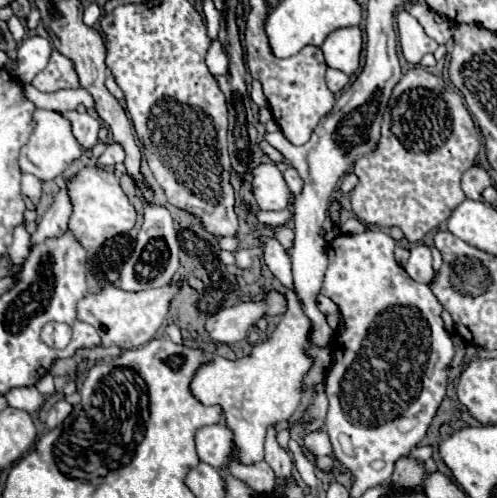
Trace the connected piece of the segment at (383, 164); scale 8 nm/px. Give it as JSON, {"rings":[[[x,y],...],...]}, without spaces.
{"rings":[[[411,68],[393,88],[389,106],[383,114],[381,140],[377,142],[377,148],[373,148],[353,164],[353,174],[359,178],[359,184],[351,192],[353,214],[359,222],[371,228],[399,226],[411,244],[421,240],[441,222],[445,222],[451,216],[453,208],[461,204],[461,200],[465,200],[459,178],[467,168],[473,166],[479,150],[481,144],[477,128],[455,88],[423,68]]]}

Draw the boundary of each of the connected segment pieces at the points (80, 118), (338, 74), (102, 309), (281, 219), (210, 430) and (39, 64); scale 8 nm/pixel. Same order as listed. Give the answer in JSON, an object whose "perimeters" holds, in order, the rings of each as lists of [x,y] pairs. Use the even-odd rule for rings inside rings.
{"perimeters":[[[[65,112],[63,114],[65,118],[69,118],[71,122],[71,128],[73,128],[73,134],[77,138],[77,142],[83,146],[83,148],[93,148],[99,138],[99,128],[101,128],[101,120],[89,116],[89,114],[79,114],[79,112]]],[[[333,68],[327,70],[327,88],[333,94],[339,94],[347,84],[349,84],[349,76],[345,76],[341,70],[333,70]]],[[[107,284],[99,292],[87,294],[77,302],[77,320],[91,324],[99,332],[103,346],[117,346],[121,350],[139,348],[155,338],[157,330],[161,328],[167,316],[169,302],[175,296],[175,292],[177,284],[145,292],[123,292],[121,288]]],[[[257,210],[255,216],[257,216],[263,224],[273,226],[273,228],[285,226],[285,224],[291,220],[291,212],[289,212],[289,210],[281,210],[281,212],[261,212],[261,210]]],[[[225,424],[203,426],[195,432],[195,446],[201,462],[221,468],[221,464],[229,464],[229,452],[233,448],[231,432]]],[[[31,36],[25,38],[19,46],[19,56],[17,56],[17,74],[15,78],[25,86],[31,84],[31,80],[45,68],[49,62],[51,54],[51,42],[41,36]]]]}

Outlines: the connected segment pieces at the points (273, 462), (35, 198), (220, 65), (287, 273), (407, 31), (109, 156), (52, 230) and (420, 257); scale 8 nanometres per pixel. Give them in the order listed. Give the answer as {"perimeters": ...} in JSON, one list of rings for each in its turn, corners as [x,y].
{"perimeters":[[[[269,428],[269,436],[265,440],[265,462],[273,468],[273,472],[279,480],[287,482],[293,478],[293,458],[289,452],[279,448],[273,428]]],[[[23,174],[23,182],[21,182],[23,194],[29,196],[29,200],[33,204],[39,204],[39,196],[41,196],[41,180],[33,174]]],[[[221,40],[211,42],[211,46],[207,50],[207,68],[215,78],[225,76],[229,72],[229,56],[227,56],[227,50],[221,44]]],[[[261,238],[265,246],[265,264],[273,272],[273,276],[287,288],[293,288],[291,278],[291,256],[275,238]]],[[[401,10],[397,14],[397,28],[399,28],[399,38],[401,38],[401,50],[403,50],[403,56],[407,62],[419,64],[419,60],[427,52],[437,50],[437,42],[431,40],[423,32],[421,24],[407,10]]],[[[111,142],[111,144],[107,144],[105,152],[97,158],[97,166],[99,166],[99,168],[103,168],[103,166],[113,166],[113,164],[119,164],[119,162],[123,162],[123,160],[125,160],[123,148],[121,148],[119,144]]],[[[61,188],[51,208],[43,214],[43,218],[39,218],[39,226],[37,226],[37,232],[31,236],[31,244],[39,244],[45,238],[61,236],[61,232],[67,230],[71,212],[73,212],[73,202],[69,198],[69,192],[67,188]]],[[[417,246],[417,248],[411,248],[411,256],[405,264],[405,270],[407,274],[415,280],[415,282],[421,282],[421,284],[429,284],[431,278],[433,278],[433,268],[431,268],[431,252],[427,246]]]]}

